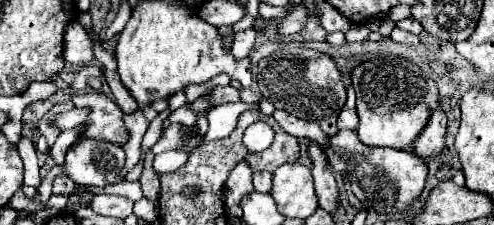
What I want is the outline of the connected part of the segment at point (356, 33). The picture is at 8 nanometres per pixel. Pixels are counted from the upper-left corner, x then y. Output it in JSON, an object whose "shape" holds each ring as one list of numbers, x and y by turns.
{"shape":[[352,24,352,28,346,32,346,38,348,38,348,42,366,42,370,32,372,30,364,24]]}

